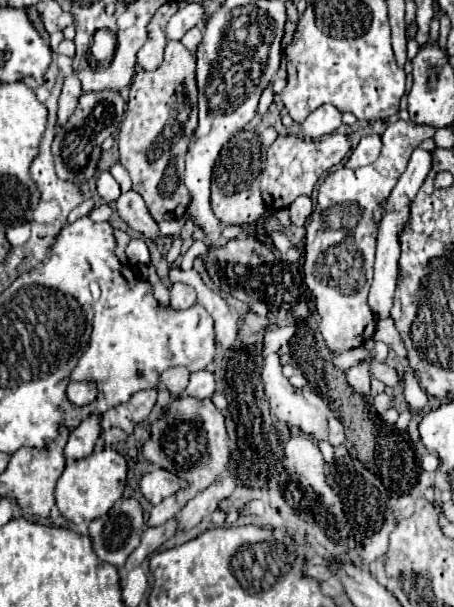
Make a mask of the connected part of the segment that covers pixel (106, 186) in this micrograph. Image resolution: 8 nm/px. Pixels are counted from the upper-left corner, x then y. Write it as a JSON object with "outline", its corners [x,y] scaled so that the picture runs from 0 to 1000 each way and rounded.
{"outline":[[[220,282],[211,295],[211,315],[233,334],[251,334],[264,325],[264,308],[238,282]]]}

